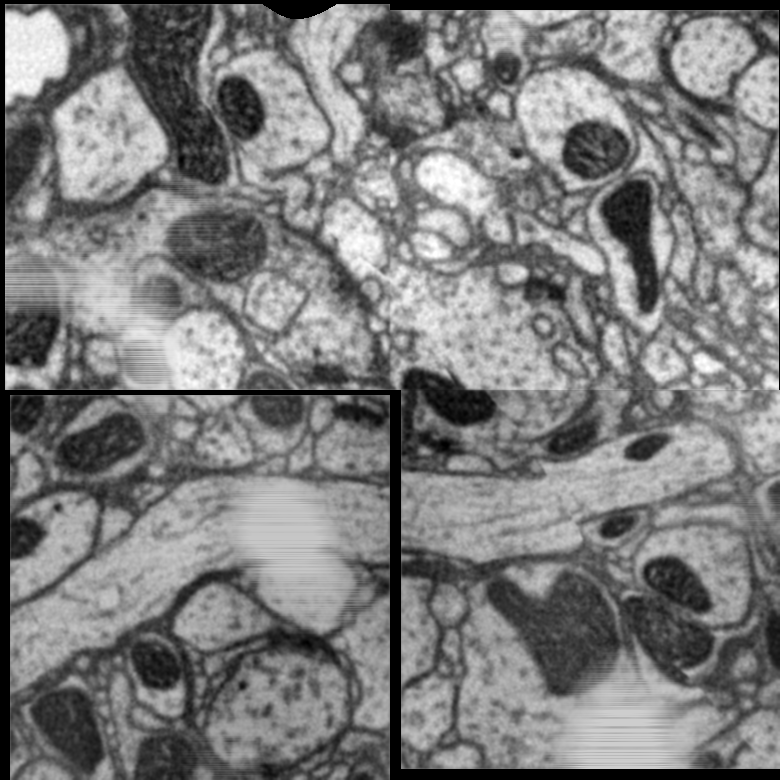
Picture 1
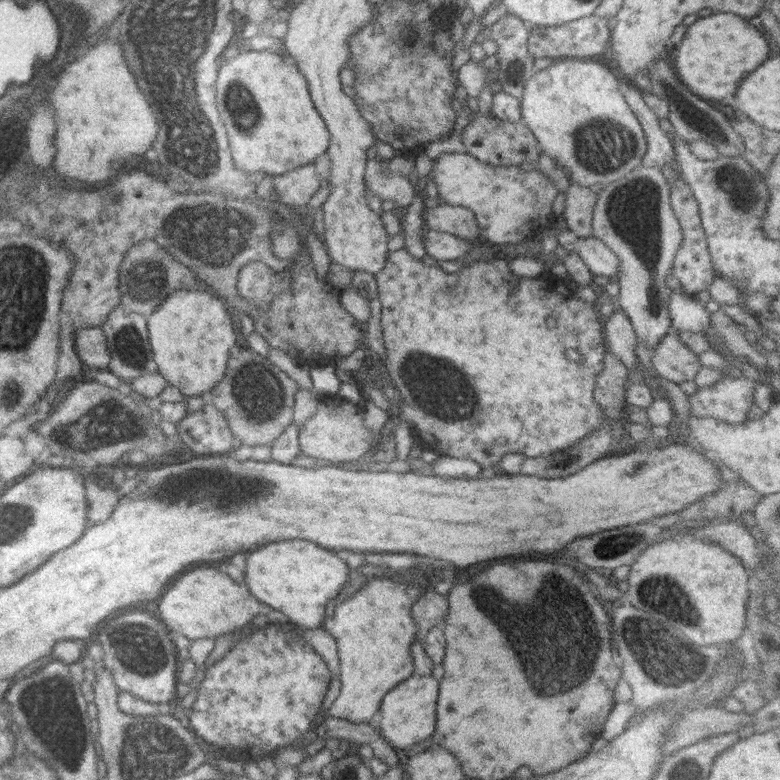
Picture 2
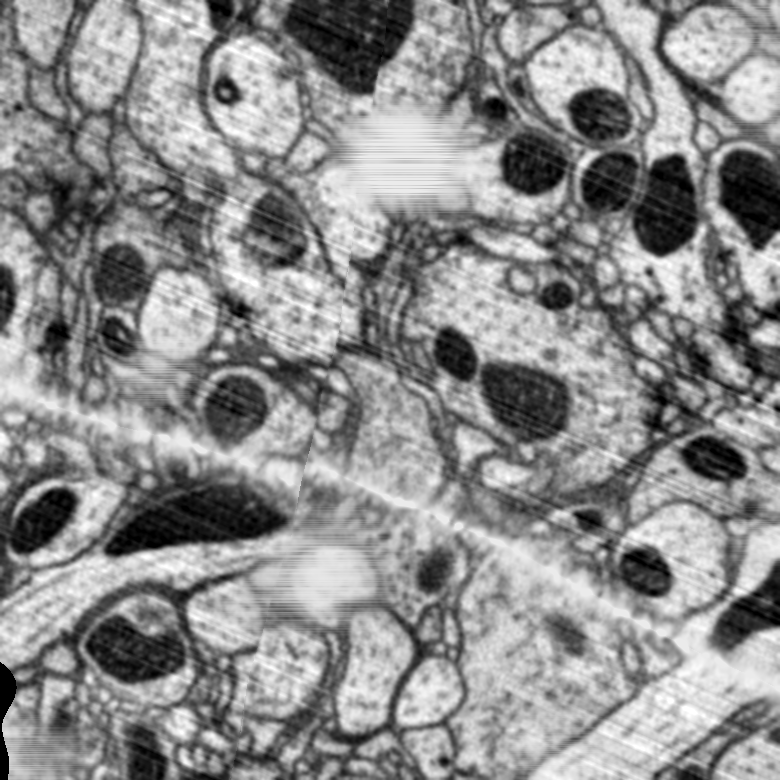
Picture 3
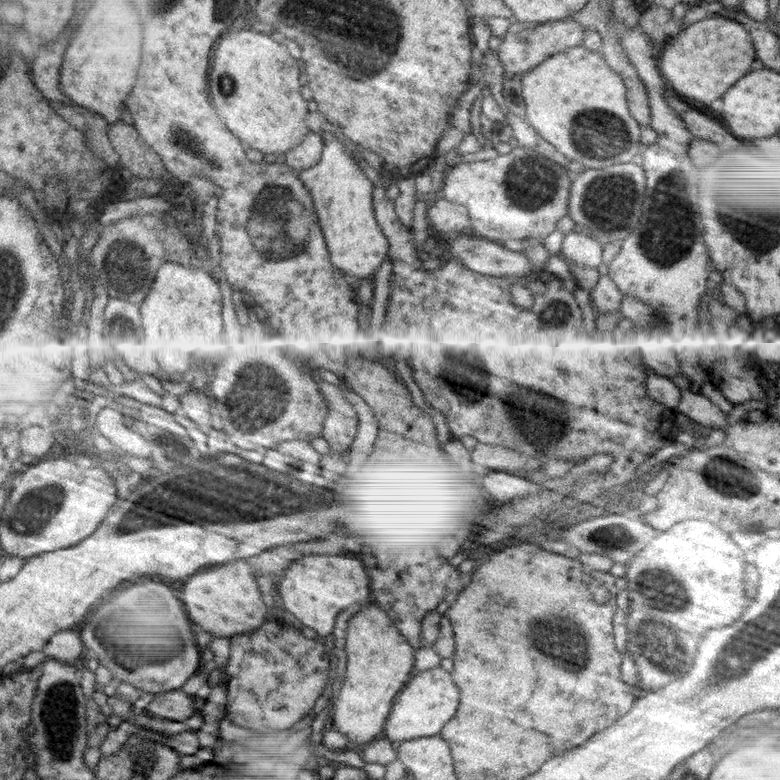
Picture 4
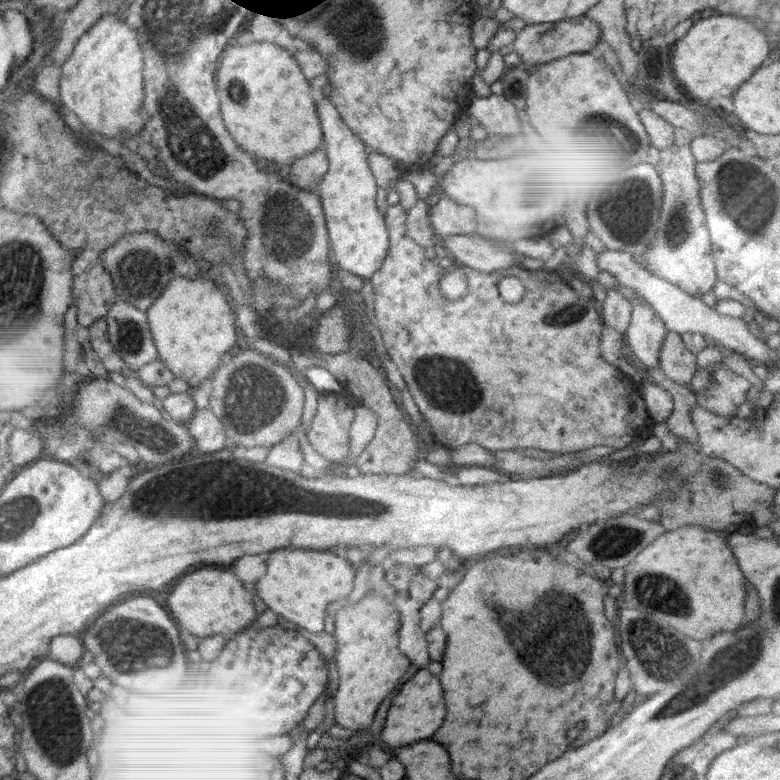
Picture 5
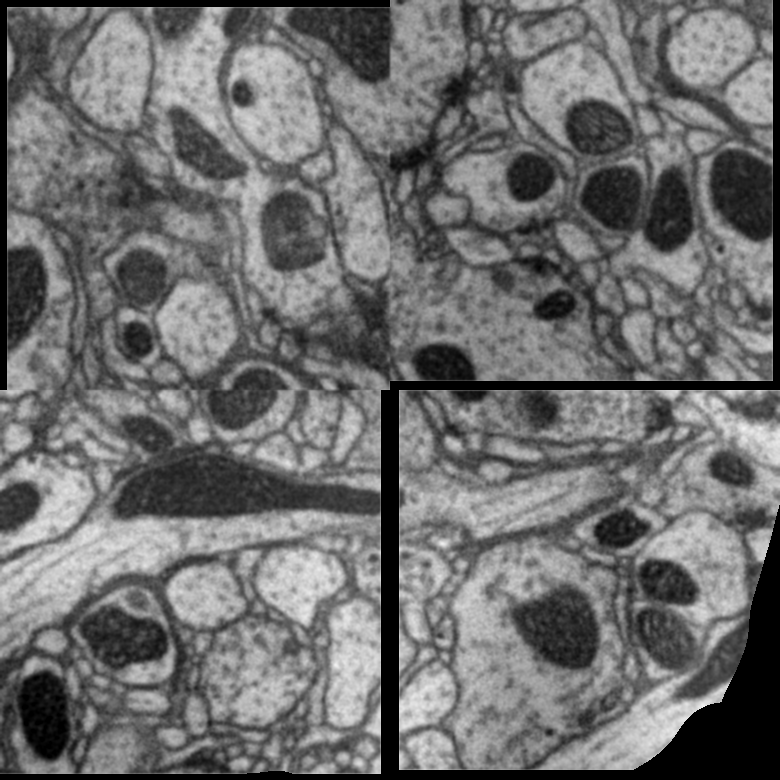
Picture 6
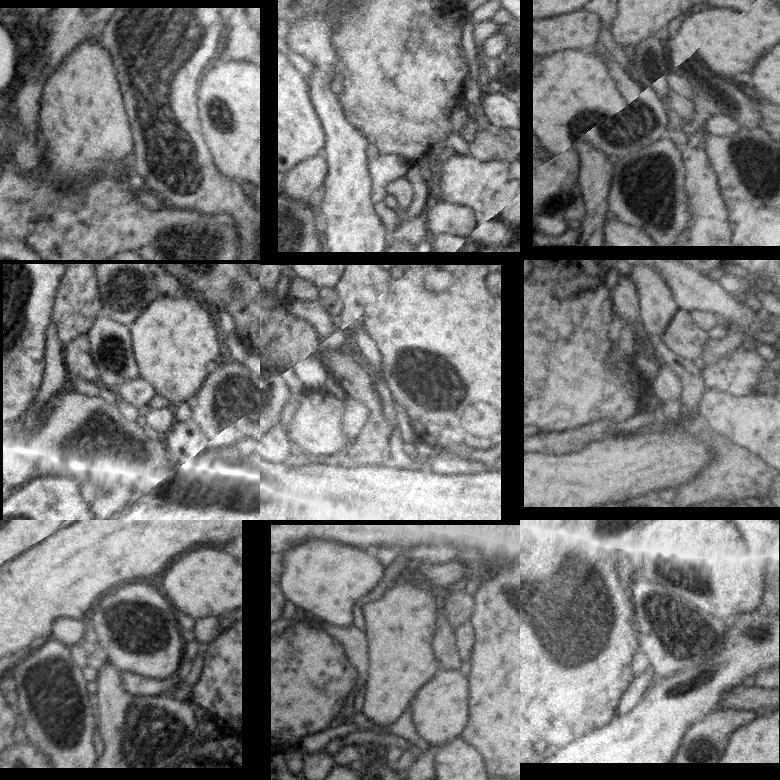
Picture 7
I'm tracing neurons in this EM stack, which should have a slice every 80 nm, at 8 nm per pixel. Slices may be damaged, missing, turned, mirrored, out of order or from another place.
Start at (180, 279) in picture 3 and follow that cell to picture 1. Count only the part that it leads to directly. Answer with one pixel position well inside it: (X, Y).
(203, 349)

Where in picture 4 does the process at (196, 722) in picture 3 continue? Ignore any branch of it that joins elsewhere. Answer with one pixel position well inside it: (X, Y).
(174, 706)

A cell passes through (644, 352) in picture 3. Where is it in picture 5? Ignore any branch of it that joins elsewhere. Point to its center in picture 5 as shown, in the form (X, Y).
(645, 334)

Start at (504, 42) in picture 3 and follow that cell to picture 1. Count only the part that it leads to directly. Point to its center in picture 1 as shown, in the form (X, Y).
(579, 39)

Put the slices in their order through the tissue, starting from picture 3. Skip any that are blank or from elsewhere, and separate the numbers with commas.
3, 4, 6, 5, 7, 2, 1

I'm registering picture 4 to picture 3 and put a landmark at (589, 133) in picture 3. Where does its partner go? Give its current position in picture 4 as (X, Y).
(588, 149)

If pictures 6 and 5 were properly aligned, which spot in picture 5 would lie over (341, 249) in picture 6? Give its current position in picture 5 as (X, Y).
(335, 243)

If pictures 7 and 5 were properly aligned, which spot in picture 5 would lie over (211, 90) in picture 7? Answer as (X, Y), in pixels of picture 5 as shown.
(230, 75)

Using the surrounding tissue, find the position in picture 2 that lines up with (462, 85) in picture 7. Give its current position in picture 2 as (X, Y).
(463, 85)

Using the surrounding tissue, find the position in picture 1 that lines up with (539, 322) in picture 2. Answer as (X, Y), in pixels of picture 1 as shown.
(531, 323)

